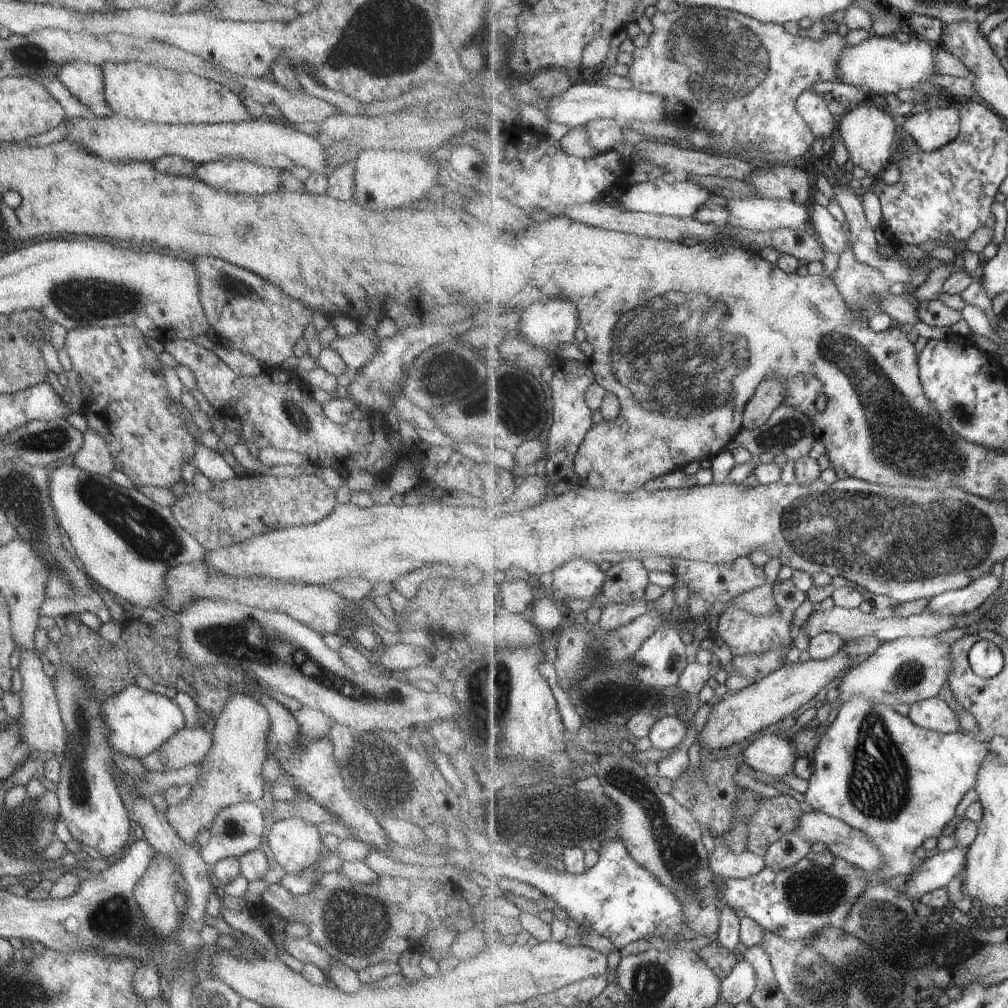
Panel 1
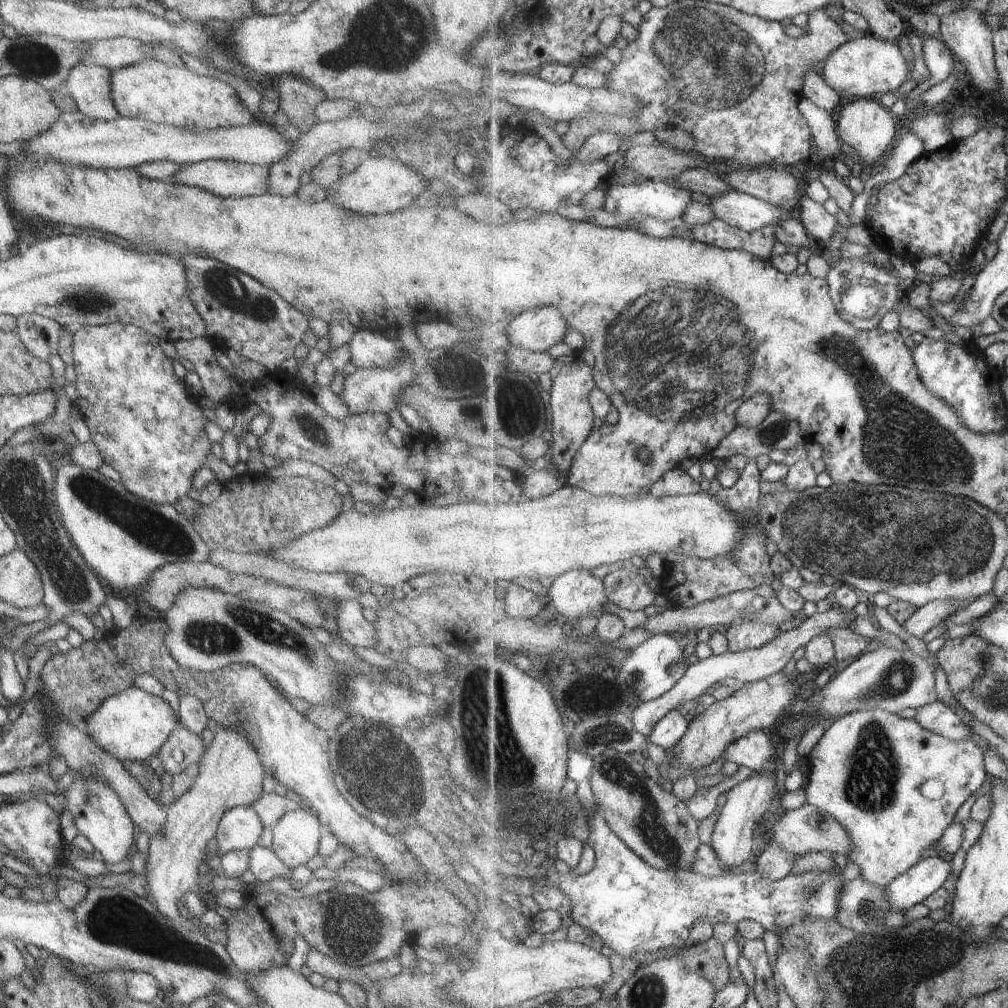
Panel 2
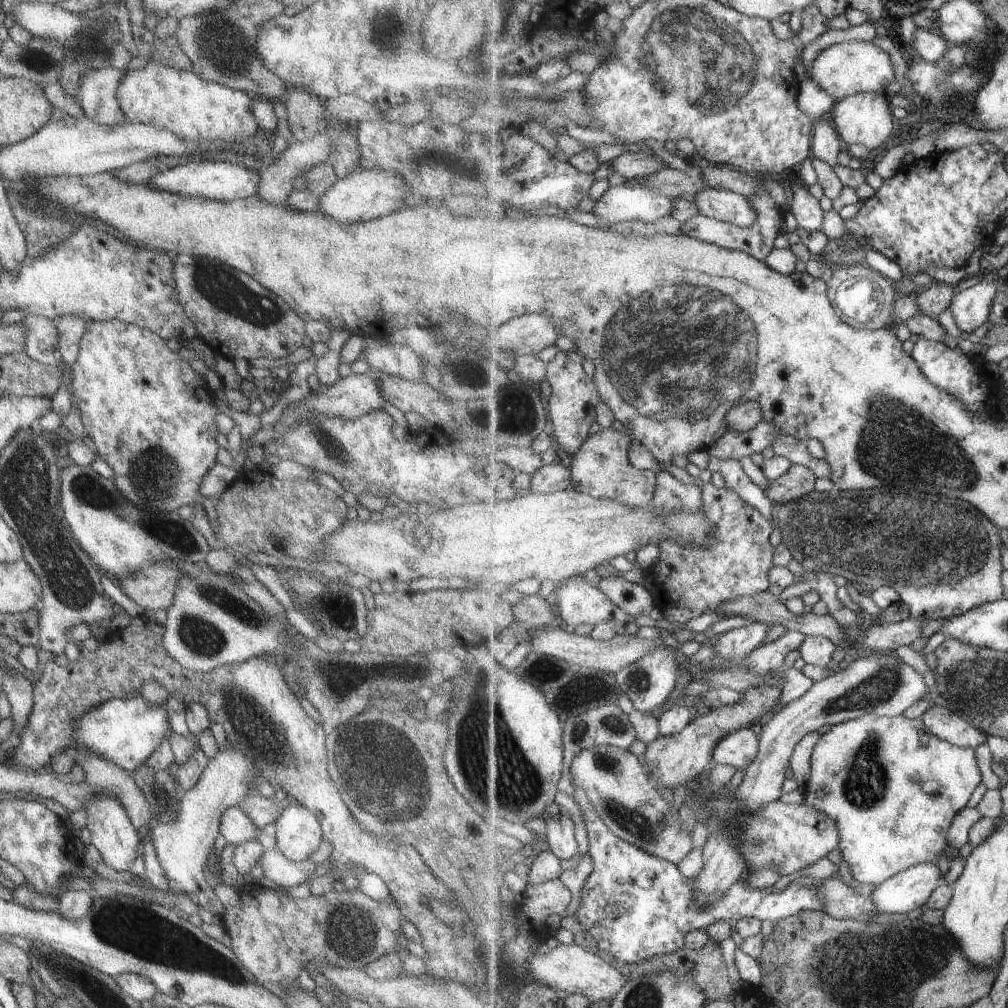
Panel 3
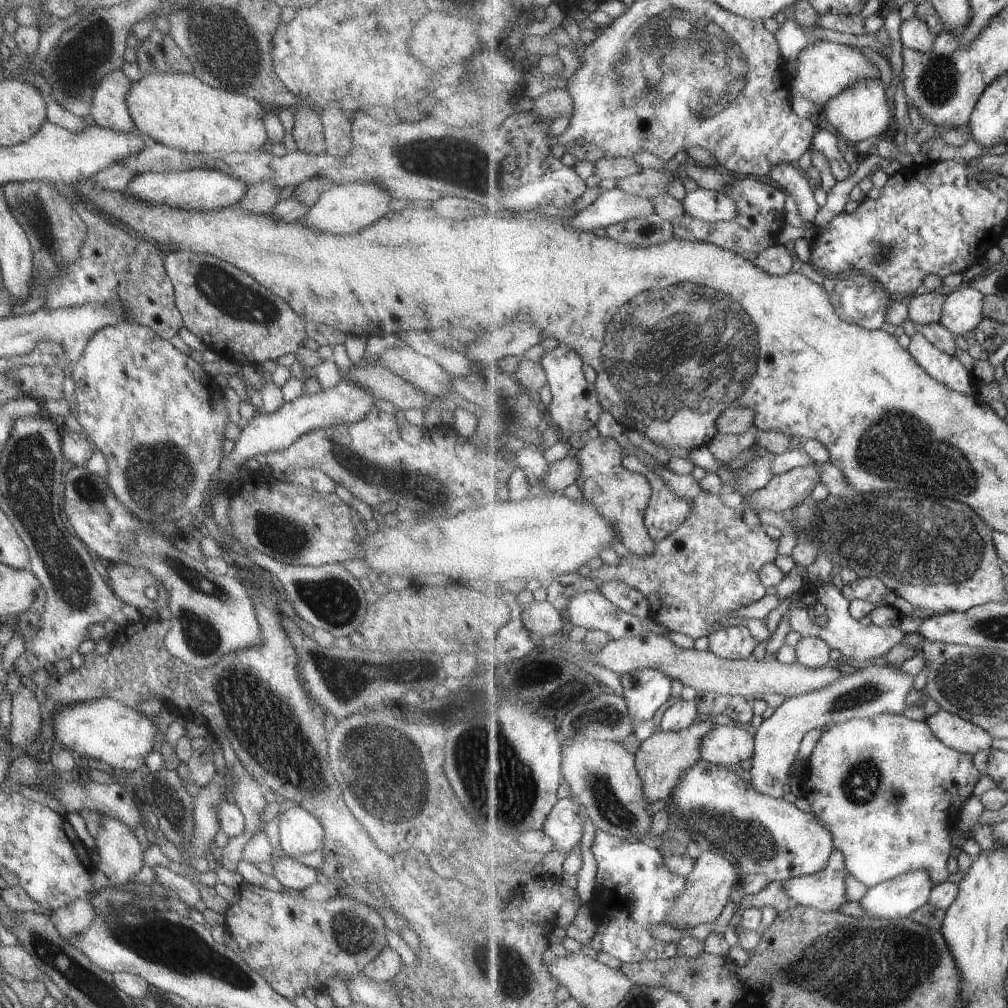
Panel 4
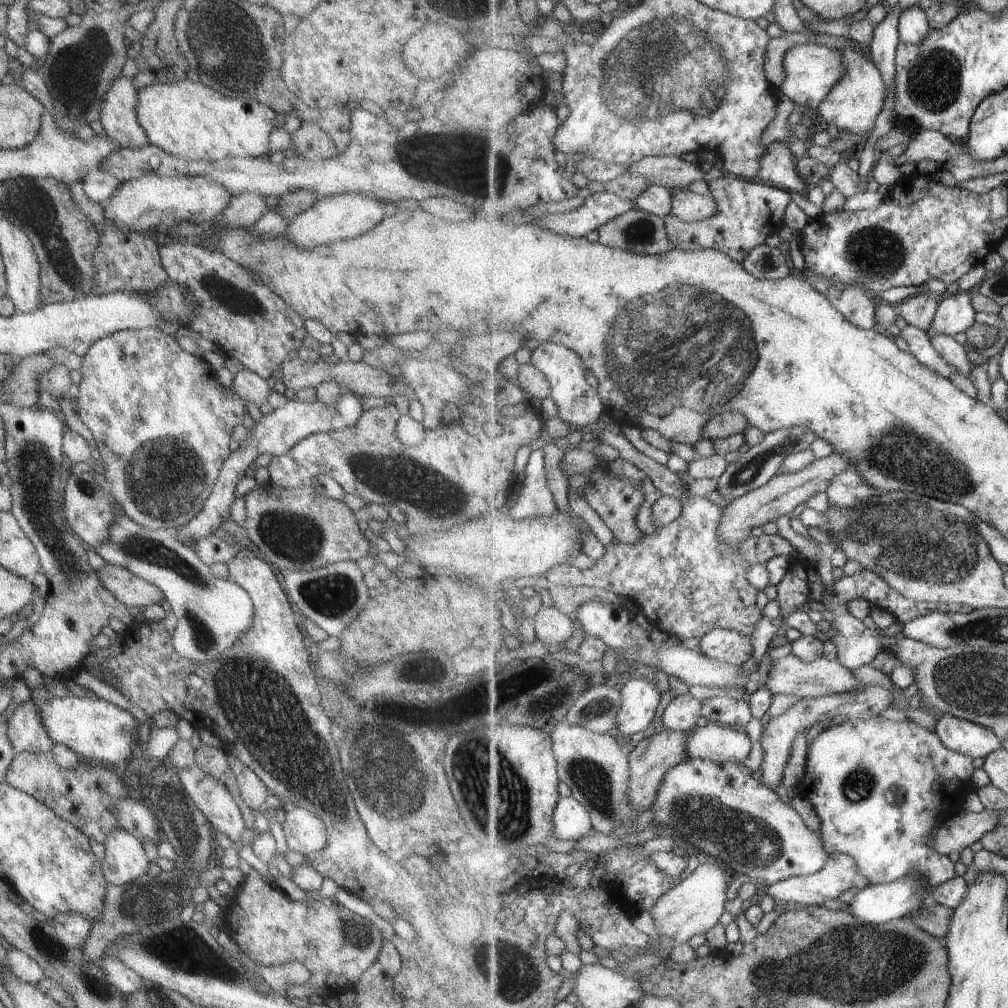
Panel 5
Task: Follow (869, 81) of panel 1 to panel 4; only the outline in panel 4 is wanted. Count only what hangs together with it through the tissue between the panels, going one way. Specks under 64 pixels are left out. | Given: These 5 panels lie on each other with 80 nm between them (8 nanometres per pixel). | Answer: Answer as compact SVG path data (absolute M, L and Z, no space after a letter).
M809 40L808 45L801 50L795 60L795 77L789 86L793 90L793 97L803 96L823 107L830 102L831 98L839 96L843 90L849 90L857 82L879 78L879 76L876 66L859 48L833 42L812 43L812 40Z

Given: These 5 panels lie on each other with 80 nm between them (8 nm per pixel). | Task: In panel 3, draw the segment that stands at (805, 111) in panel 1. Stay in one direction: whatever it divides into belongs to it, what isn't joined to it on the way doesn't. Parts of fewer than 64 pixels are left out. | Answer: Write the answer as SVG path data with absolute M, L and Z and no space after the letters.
M827 118L823 122L815 122L812 132L812 154L831 164L832 168L839 166L839 154L848 148L848 144L840 137L840 134L831 125Z

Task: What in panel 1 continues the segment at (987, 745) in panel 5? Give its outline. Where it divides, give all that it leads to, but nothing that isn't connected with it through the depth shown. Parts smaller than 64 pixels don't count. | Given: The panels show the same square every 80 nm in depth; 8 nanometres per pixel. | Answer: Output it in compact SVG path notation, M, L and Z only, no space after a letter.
M933 697L910 705L909 717L919 726L942 733L963 732L959 726L959 718L947 702Z

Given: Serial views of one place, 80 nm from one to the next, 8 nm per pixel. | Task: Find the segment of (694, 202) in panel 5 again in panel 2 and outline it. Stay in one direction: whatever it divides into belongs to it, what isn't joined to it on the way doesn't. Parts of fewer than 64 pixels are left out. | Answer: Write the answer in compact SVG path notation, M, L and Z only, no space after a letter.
M733 189L709 197L708 205L717 219L744 231L754 231L763 225L779 224L796 216L795 210L780 209L770 202Z

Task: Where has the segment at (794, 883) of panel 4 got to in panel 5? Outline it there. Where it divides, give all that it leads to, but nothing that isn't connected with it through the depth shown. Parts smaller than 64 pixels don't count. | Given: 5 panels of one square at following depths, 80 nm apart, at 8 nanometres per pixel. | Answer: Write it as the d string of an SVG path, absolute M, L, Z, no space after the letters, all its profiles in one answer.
M831 853L827 858L825 868L821 868L819 872L809 875L799 875L789 879L781 880L767 887L767 894L775 901L801 903L807 907L819 907L823 902L828 900L836 900L845 890L854 887L863 890L868 886L867 880L857 872L853 856L845 853Z

